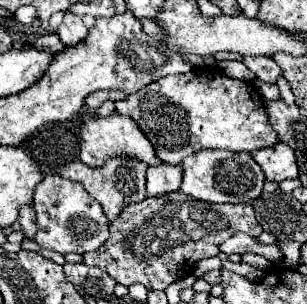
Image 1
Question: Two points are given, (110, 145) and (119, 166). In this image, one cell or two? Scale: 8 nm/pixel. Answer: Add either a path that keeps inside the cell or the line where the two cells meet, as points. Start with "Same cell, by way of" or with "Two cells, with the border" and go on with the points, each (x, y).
Two cells, with the border (79, 160), (82, 160), (90, 167), (100, 168), (106, 164), (109, 158), (129, 157), (144, 162), (147, 167)

